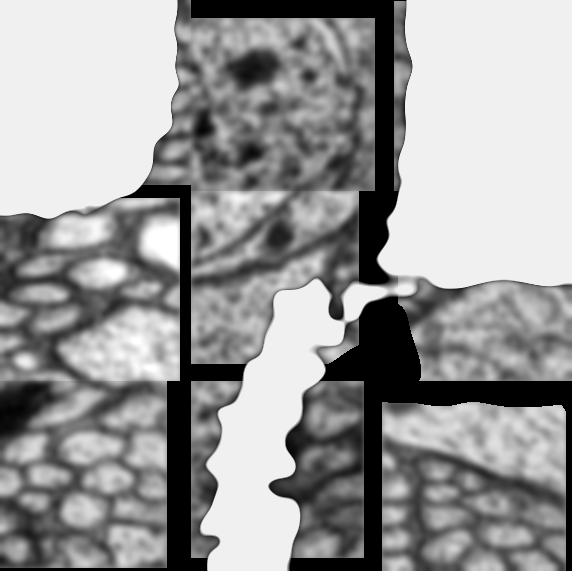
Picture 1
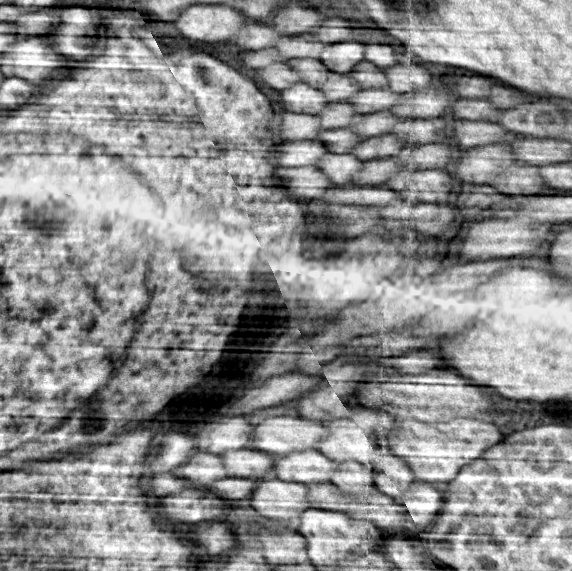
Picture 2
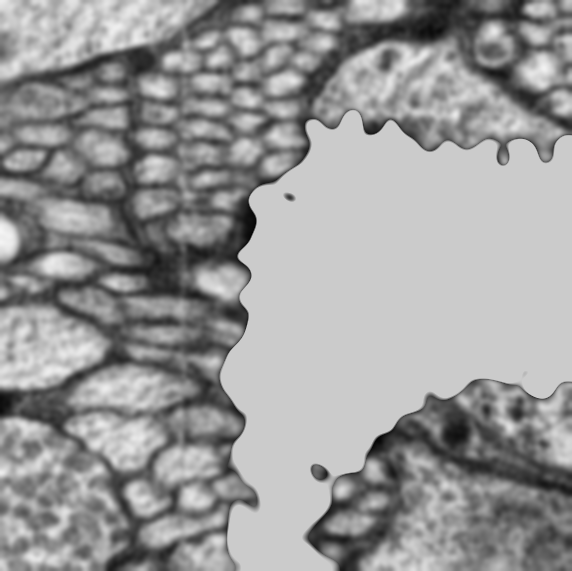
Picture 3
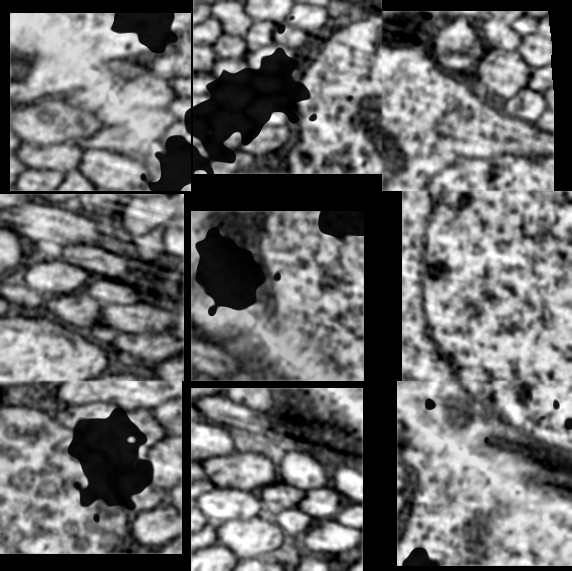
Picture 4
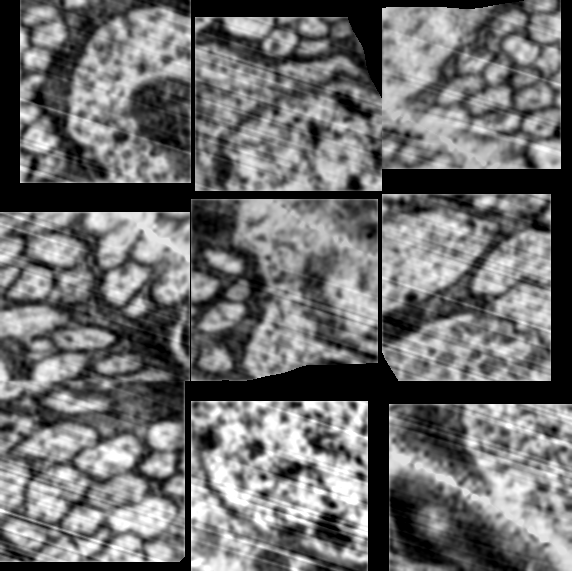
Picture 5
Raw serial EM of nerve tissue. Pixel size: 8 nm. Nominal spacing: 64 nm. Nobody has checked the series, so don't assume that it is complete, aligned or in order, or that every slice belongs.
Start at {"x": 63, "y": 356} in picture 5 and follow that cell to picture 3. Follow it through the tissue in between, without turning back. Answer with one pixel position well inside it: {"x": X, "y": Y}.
{"x": 69, "y": 267}

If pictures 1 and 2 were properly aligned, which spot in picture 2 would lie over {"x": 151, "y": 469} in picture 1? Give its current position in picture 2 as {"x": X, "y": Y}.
{"x": 345, "y": 455}

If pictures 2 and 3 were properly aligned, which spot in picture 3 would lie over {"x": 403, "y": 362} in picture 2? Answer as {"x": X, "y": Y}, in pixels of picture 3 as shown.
{"x": 162, "y": 353}

